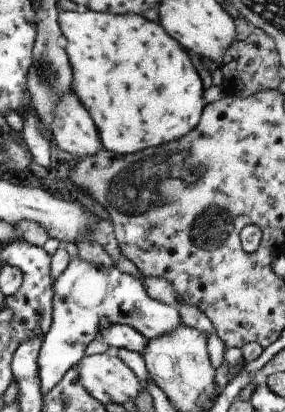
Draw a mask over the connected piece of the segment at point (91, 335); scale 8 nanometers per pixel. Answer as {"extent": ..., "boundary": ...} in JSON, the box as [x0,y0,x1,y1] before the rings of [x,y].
{"extent":[40,257,184,395],"boundary":[[[72,257],[70,267],[56,280],[56,301],[54,310],[54,323],[44,341],[42,355],[40,356],[40,373],[42,373],[42,391],[48,395],[64,378],[72,371],[73,367],[88,355],[88,345],[96,338],[100,338],[101,324],[104,319],[110,319],[114,324],[130,325],[146,335],[148,339],[158,339],[164,337],[172,331],[176,331],[180,325],[184,325],[183,317],[179,306],[166,305],[162,301],[156,301],[146,283],[136,275],[124,273],[120,267],[102,267],[94,265],[90,261],[84,261],[81,257]]]}

